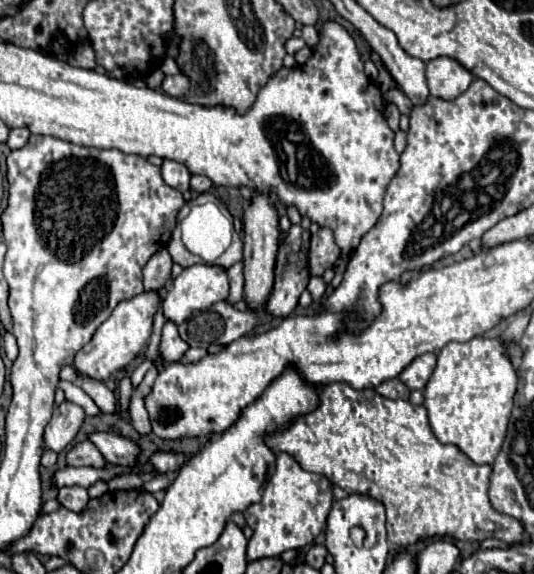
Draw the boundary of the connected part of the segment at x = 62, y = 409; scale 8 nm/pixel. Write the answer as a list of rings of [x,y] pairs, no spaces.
[[[63,401],[53,411],[53,417],[45,427],[43,449],[61,453],[75,439],[83,419],[85,419],[85,411],[79,405],[75,405],[71,401]]]

